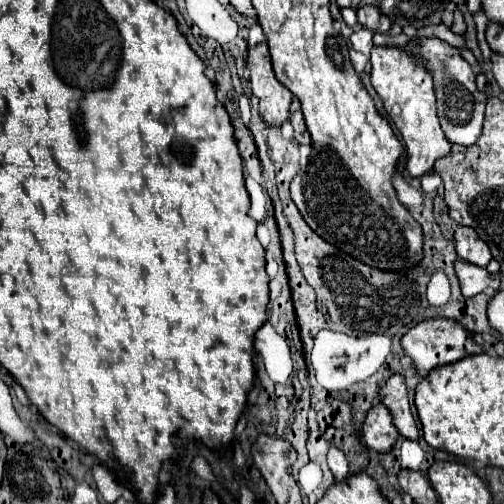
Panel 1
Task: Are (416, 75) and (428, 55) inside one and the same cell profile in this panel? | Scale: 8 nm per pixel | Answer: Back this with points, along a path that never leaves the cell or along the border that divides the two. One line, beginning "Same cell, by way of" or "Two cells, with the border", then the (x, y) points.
Two cells, with the border (402, 48), (407, 55), (410, 55), (410, 58), (420, 62), (430, 72), (434, 83), (438, 118), (446, 138), (453, 144)

